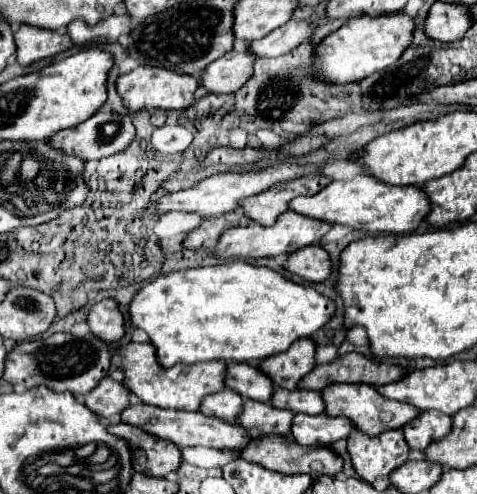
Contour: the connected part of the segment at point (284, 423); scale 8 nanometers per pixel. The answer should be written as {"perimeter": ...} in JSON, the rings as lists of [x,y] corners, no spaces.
{"perimeter":[[[246,400],[238,422],[246,430],[250,430],[252,434],[286,436],[290,432],[294,416],[296,414],[290,412],[290,410],[278,410],[278,408],[272,408],[270,404]]]}

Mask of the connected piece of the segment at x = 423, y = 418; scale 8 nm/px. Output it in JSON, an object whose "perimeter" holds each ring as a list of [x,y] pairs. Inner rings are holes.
{"perimeter":[[[430,410],[430,412],[422,412],[416,420],[408,422],[402,430],[410,448],[426,450],[430,442],[436,442],[438,438],[444,438],[450,432],[450,422],[452,422],[450,416]]]}

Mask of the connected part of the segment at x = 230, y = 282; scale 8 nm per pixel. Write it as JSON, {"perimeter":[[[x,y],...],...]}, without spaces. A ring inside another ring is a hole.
{"perimeter":[[[248,262],[202,266],[158,276],[142,286],[130,304],[134,326],[142,328],[150,336],[150,342],[158,348],[158,362],[164,368],[174,364],[198,364],[206,360],[260,364],[262,360],[288,350],[298,338],[312,336],[330,322],[334,312],[336,304],[318,294],[314,288],[306,288],[266,266],[252,266]]]}

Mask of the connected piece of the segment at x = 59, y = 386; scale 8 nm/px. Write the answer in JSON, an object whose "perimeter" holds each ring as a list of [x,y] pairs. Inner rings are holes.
{"perimeter":[[[52,334],[48,338],[38,338],[30,342],[20,342],[6,358],[4,380],[10,384],[20,384],[24,388],[34,388],[46,384],[56,392],[72,392],[76,396],[88,394],[106,376],[110,368],[110,348],[94,334],[76,338],[72,334]]]}

